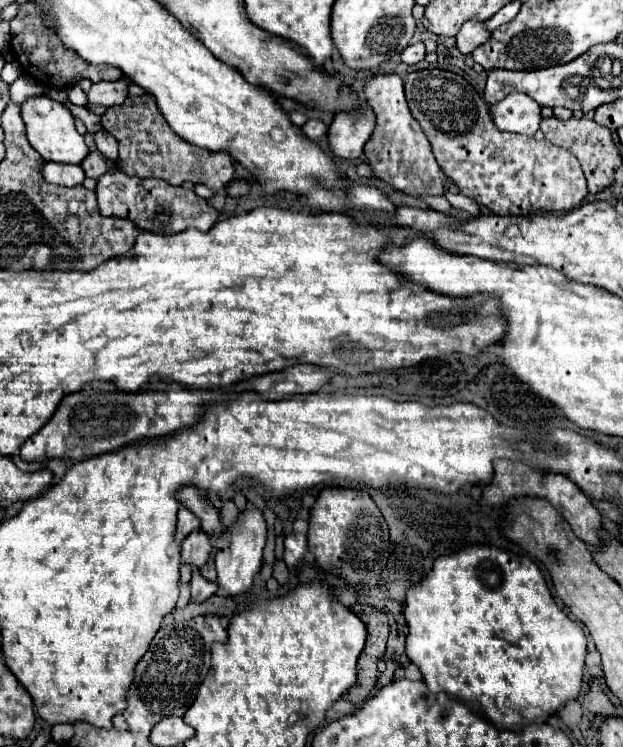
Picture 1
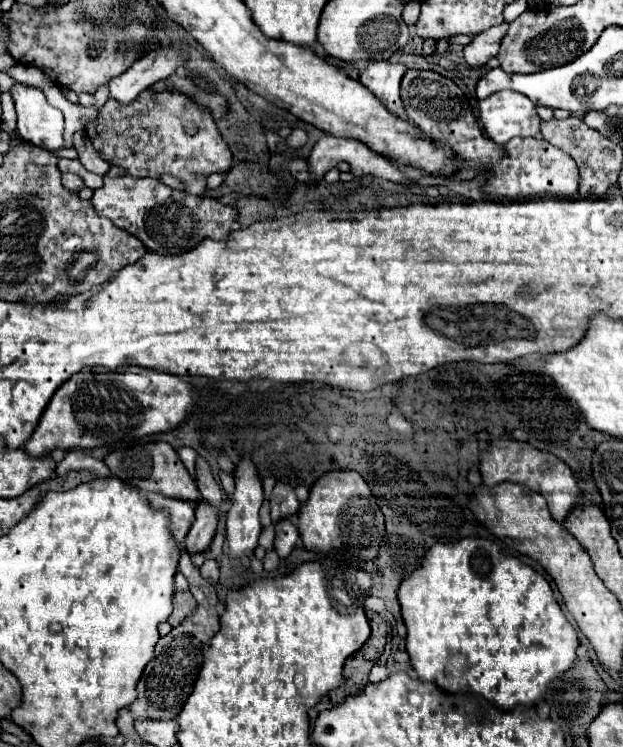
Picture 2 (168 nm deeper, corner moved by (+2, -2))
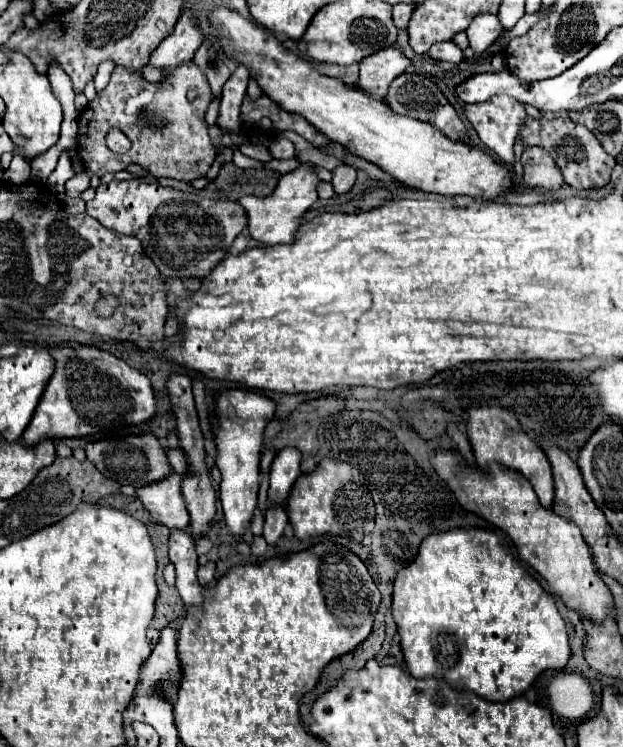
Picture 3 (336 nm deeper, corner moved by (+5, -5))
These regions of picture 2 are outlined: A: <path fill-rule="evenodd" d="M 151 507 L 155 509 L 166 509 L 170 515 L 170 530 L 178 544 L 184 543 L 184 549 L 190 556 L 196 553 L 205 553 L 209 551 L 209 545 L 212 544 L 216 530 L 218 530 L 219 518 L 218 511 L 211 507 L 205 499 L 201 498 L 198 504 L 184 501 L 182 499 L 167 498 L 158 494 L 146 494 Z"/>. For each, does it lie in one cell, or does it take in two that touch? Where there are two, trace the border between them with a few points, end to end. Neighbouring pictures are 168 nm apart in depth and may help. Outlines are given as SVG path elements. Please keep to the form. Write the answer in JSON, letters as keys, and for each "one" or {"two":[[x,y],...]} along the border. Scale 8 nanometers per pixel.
{"A":{"two":[[196,504],[193,522],[186,533],[184,542]]}}

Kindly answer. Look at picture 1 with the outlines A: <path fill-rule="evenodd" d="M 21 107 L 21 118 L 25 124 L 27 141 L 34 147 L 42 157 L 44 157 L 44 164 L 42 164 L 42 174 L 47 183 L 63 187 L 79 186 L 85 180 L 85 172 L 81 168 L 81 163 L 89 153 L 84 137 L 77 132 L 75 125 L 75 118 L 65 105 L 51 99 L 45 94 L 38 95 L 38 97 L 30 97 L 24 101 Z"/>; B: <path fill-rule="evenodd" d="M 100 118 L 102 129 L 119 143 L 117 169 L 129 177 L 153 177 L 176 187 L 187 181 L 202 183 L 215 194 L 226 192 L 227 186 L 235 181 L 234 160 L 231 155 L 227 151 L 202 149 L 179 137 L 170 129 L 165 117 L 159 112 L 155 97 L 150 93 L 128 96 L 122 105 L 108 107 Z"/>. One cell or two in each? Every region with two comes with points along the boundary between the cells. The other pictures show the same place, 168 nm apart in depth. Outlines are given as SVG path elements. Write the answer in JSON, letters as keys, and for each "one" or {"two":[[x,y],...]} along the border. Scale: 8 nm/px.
{"A":{"two":[[45,161],[72,163],[80,166]]},"B":"one"}

